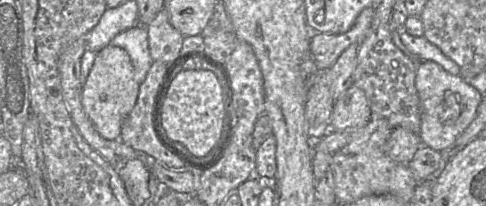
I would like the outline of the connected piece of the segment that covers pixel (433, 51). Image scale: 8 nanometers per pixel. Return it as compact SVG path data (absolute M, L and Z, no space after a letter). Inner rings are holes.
M406 31L398 34L404 46L420 61L432 61L453 75L460 74L460 66L445 56L437 46L429 42L424 36L415 37Z

